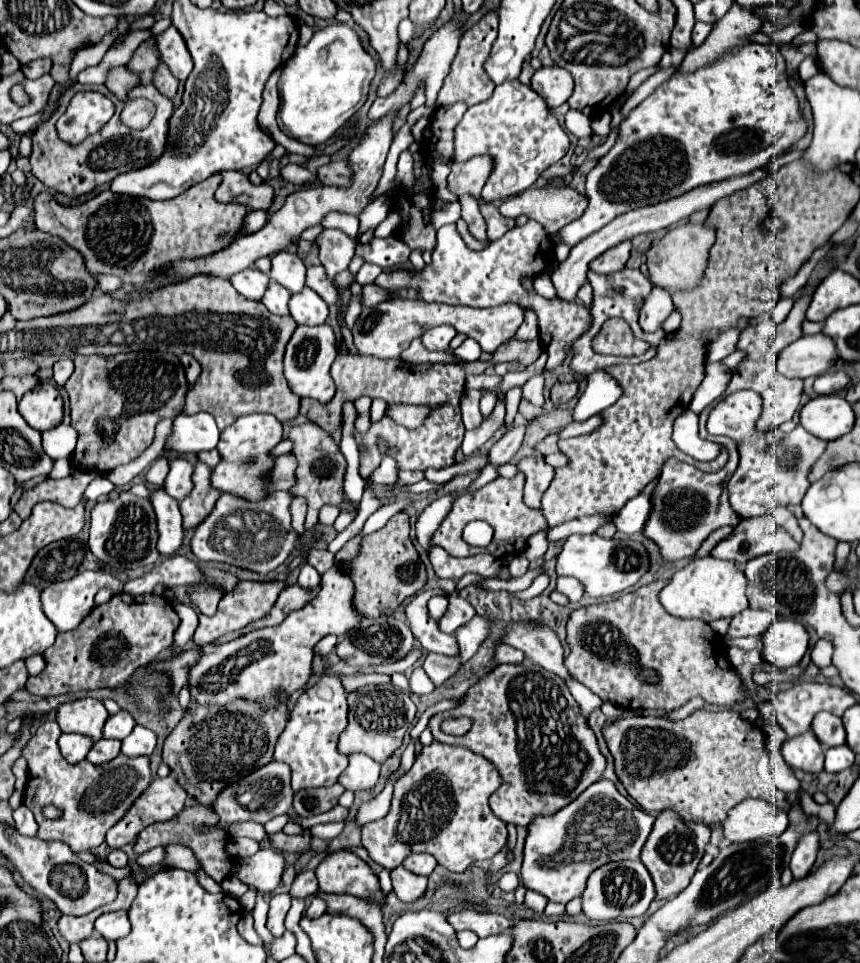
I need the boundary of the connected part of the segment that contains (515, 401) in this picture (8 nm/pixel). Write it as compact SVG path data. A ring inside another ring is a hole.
M514 386L512 390L506 392L506 410L508 410L508 412L506 412L506 426L512 422L516 410L518 410L520 400L522 400L522 388L520 388L520 386Z

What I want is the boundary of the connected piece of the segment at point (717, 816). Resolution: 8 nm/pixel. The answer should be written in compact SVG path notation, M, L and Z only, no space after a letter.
M700 708L680 722L670 722L656 716L634 716L604 726L604 738L614 756L620 782L646 812L674 810L688 822L700 822L710 826L716 822L724 822L730 808L746 798L762 798L782 810L790 808L786 792L776 790L756 772L758 760L766 754L766 738L762 728L750 720L742 720L740 712L736 710L708 712Z

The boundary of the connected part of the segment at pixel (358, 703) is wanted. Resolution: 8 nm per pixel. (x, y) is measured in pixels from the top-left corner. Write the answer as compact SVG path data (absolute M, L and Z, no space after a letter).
M380 684L380 686L364 686L356 692L348 694L348 726L340 734L338 752L344 756L362 752L374 762L384 764L402 744L406 730L412 726L412 720L416 716L416 706L410 700L410 696L404 690L394 688L392 684Z

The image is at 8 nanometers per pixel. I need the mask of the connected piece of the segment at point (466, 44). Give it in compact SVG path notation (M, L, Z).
M496 10L486 12L470 30L466 30L466 34L462 36L458 54L452 62L452 70L446 76L442 90L438 92L436 106L450 106L454 102L464 102L466 106L472 106L472 104L486 100L492 94L492 90L488 90L488 76L484 72L484 62L486 62L486 56L490 56L492 42L496 40L496 30L498 30L498 12Z

